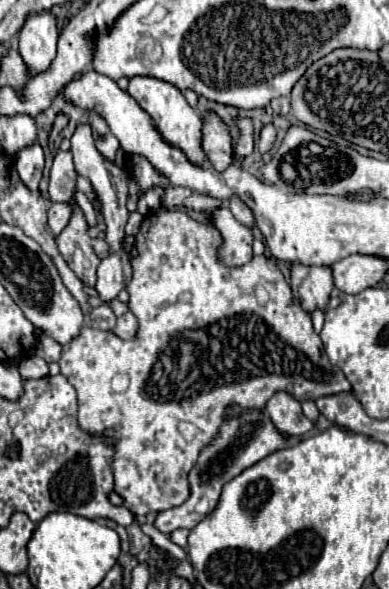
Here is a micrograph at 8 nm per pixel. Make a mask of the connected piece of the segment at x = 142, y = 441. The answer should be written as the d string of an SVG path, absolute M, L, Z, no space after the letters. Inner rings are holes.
M160 207L162 211L154 211L150 215L144 217L142 227L136 235L136 249L138 249L138 257L132 261L132 281L128 283L130 311L134 313L138 319L138 335L132 341L124 341L120 337L116 337L114 333L104 333L98 331L94 327L84 327L82 333L66 343L62 347L62 357L60 357L60 369L62 375L74 385L74 389L78 391L78 425L82 431L96 435L96 437L112 437L114 439L114 457L112 457L112 471L114 471L114 491L124 499L124 505L132 511L132 515L136 517L144 517L148 513L160 513L166 511L170 507L178 507L182 505L188 495L190 495L190 487L188 487L188 473L194 467L200 451L212 441L212 437L218 433L218 427L222 423L222 415L224 409L230 403L238 403L240 407L256 407L256 409L264 409L268 399L276 393L276 391L284 391L290 389L288 393L292 393L292 397L296 397L298 401L306 401L306 399L320 399L326 395L338 395L344 391L352 391L350 381L346 379L346 375L340 369L332 369L324 349L322 349L322 341L320 335L314 331L312 327L312 319L310 313L306 313L300 305L300 301L292 295L290 285L286 283L284 275L280 273L280 269L276 267L276 259L274 257L254 257L250 263L242 265L242 267L226 267L218 261L216 257L216 249L220 247L220 233L212 227L212 223L200 223L194 221L192 217L188 217L186 211L168 211L166 207ZM256 285L262 285L270 299L266 305L258 303L256 299Z

